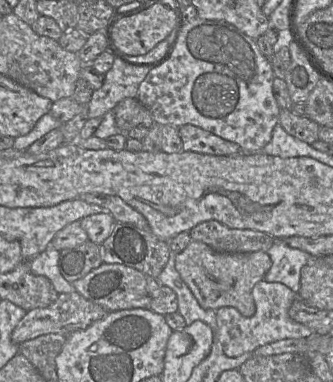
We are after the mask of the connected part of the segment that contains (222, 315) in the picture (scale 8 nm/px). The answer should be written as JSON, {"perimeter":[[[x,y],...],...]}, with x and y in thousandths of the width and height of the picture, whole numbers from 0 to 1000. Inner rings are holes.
{"perimeter":[[[790,730],[763,746],[757,775],[769,798],[769,814],[757,827],[730,827],[709,806],[691,801],[649,812],[655,890],[679,932],[712,935],[805,898],[850,887],[922,885],[943,874],[928,856],[871,832],[868,809],[898,775],[859,746]]]}

